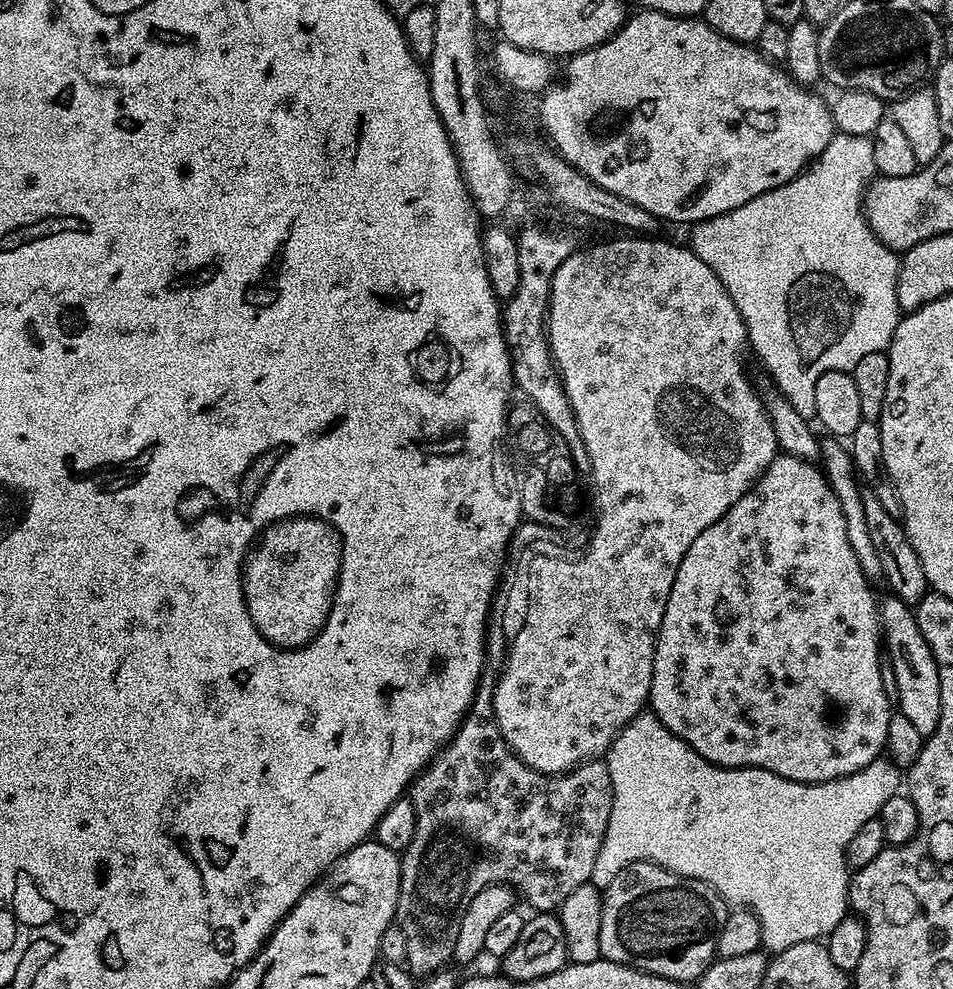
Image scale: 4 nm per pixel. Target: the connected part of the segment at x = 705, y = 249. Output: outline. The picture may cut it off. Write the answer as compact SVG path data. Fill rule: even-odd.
M836 132L830 138L826 150L822 150L822 154L813 160L799 176L793 178L789 184L778 186L766 194L758 194L758 198L750 198L750 202L721 216L699 221L691 225L690 228L692 252L698 258L702 258L702 262L706 262L706 266L710 266L710 270L714 270L714 274L718 274L718 282L722 282L722 286L726 286L726 294L730 294L734 306L740 312L741 321L748 331L750 348L756 351L757 358L764 363L765 370L772 375L779 395L787 399L790 406L794 406L798 414L807 421L811 421L816 415L814 386L818 382L818 378L822 378L822 374L826 374L830 370L851 372L854 366L858 366L858 362L862 362L862 358L866 358L866 354L885 351L892 343L892 336L896 333L896 327L900 325L902 319L902 309L898 302L898 290L896 289L897 253L893 252L891 248L887 248L876 237L864 216L864 194L868 191L868 185L872 183L876 175L872 137Z

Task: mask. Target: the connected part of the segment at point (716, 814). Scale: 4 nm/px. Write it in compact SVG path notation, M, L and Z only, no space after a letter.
M651 710L641 712L619 732L614 738L614 742L608 747L606 763L610 770L610 782L612 783L612 809L604 841L598 850L598 858L594 858L594 870L590 881L594 887L601 890L608 888L610 882L614 882L614 878L618 878L621 870L627 864L633 864L635 860L653 860L655 864L661 864L663 868L674 874L682 874L686 878L706 882L729 905L737 908L749 908L760 923L760 943L772 954L786 950L798 942L827 938L834 930L834 926L838 926L838 922L842 922L842 918L850 908L848 903L850 869L844 862L846 846L850 842L850 838L854 838L854 834L858 834L861 826L866 826L866 822L879 817L882 806L886 806L886 801L891 796L897 795L902 788L901 769L887 758L877 758L874 762L870 762L870 766L858 770L853 776L843 776L841 780L831 780L821 784L794 782L761 768L719 768L717 764L711 764L709 760L702 758L689 744L682 742L682 738L678 738L671 732Z

